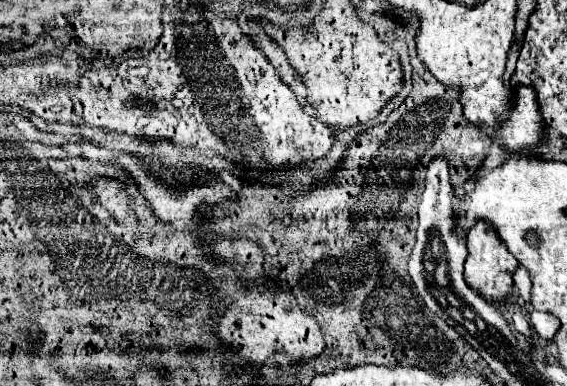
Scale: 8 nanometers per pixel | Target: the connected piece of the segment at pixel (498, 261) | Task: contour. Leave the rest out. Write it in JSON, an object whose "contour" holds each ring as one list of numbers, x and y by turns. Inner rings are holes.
{"contour":[[478,221,468,231,466,245,470,251,470,255,466,259,466,281,470,283,470,287,476,287,476,291,486,295,488,299,504,299,512,291,512,285,514,285,512,275,518,267,518,261,508,251,508,247,502,243,502,239,498,237,494,225,490,225,486,221]]}

